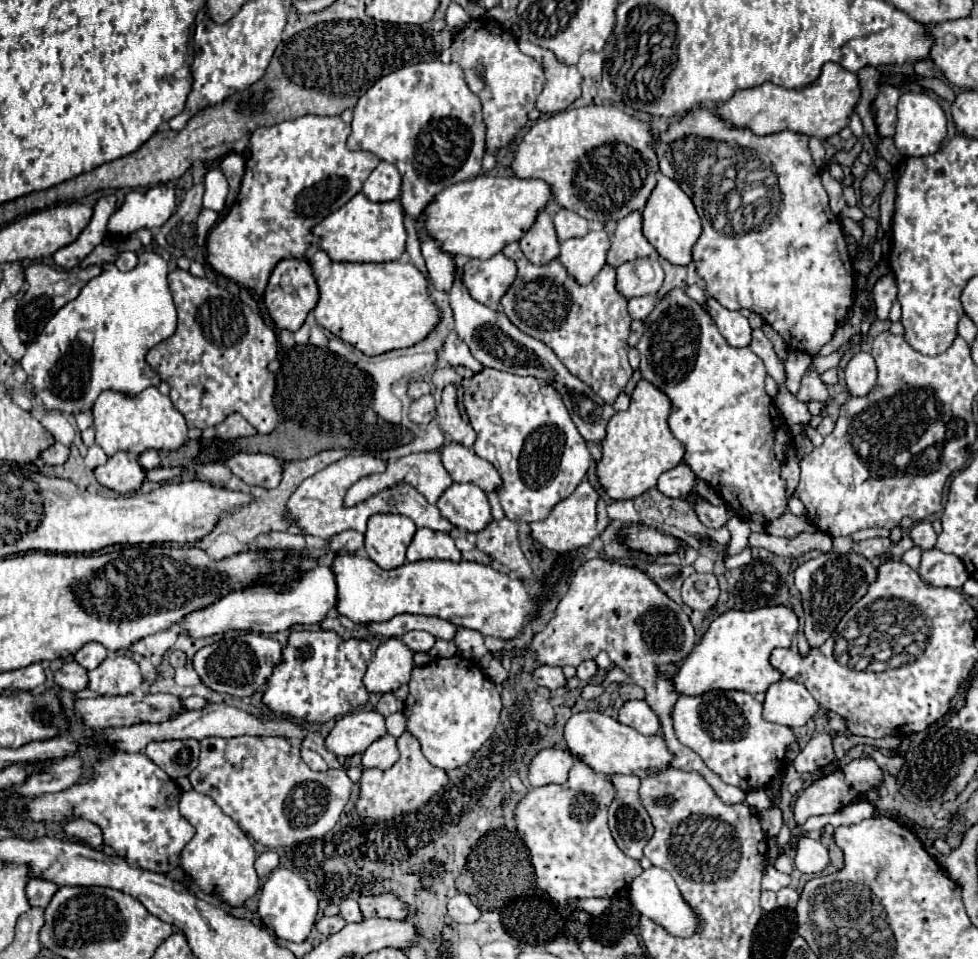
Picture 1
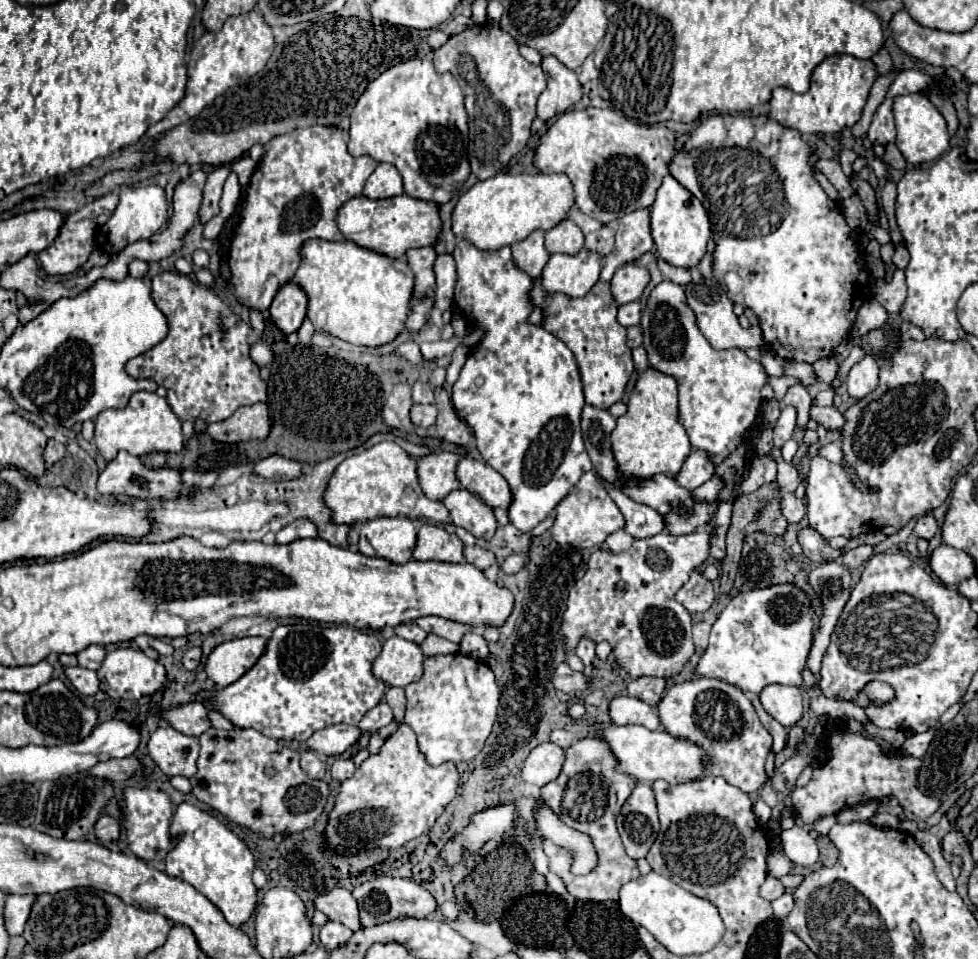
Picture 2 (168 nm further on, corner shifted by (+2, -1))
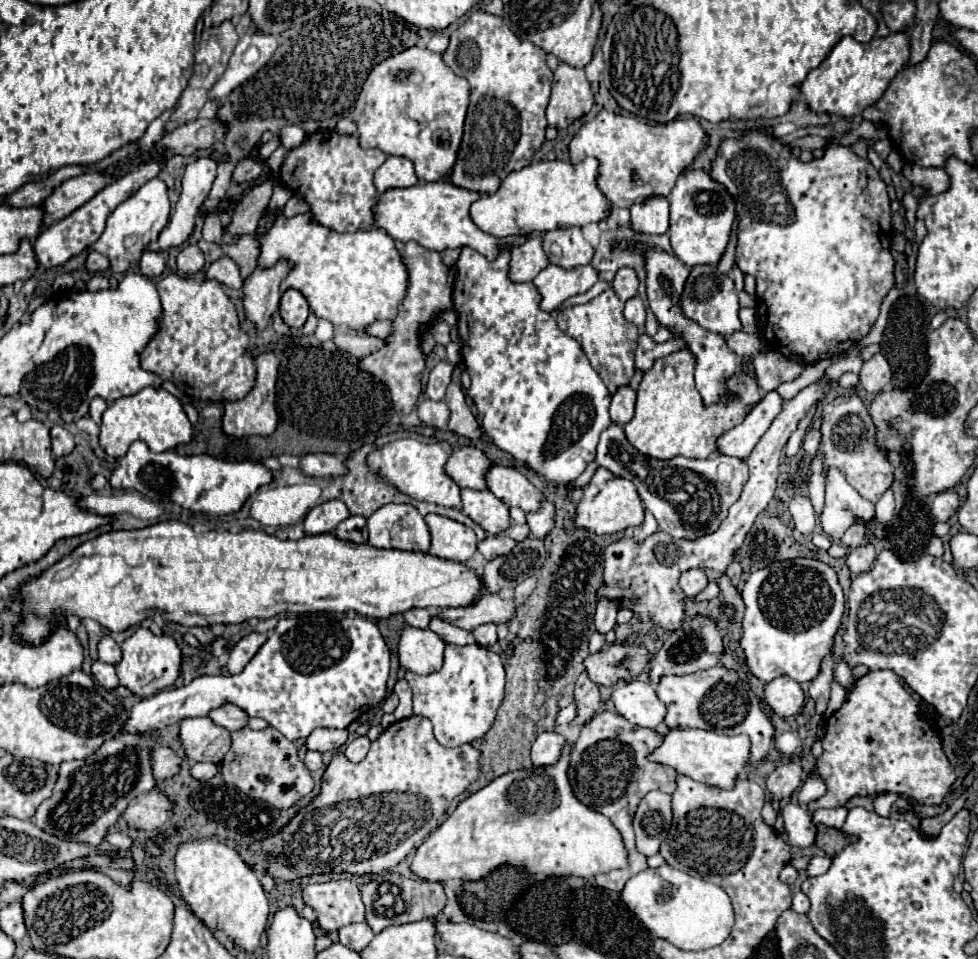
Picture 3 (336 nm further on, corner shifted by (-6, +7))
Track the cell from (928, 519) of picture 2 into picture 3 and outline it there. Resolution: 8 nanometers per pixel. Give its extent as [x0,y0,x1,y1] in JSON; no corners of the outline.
[931,490,959,522]

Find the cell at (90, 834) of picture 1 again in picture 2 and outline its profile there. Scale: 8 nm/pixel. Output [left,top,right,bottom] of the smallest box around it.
[93,816,121,844]

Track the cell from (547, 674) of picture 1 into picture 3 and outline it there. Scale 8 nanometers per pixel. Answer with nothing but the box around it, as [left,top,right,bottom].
[585,642,651,686]

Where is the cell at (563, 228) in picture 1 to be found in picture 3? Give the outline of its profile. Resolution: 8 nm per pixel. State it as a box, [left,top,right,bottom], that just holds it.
[543,228,593,268]

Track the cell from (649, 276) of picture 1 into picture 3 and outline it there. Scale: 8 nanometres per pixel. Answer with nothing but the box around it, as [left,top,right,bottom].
[613,268,639,302]

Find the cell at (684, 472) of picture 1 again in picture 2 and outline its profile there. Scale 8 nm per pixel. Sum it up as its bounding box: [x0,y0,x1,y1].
[675,452,715,490]

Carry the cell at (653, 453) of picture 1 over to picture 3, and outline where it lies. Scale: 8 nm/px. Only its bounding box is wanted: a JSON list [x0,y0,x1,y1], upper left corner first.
[623,348,763,460]

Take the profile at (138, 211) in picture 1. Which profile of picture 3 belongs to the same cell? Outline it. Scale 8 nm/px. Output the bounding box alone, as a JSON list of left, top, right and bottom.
[91,178,169,274]

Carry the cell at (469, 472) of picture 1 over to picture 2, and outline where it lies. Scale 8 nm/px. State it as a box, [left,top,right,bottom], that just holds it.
[455,458,511,510]

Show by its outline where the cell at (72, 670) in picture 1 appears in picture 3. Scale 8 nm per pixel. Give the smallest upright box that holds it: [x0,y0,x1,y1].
[93,662,119,690]

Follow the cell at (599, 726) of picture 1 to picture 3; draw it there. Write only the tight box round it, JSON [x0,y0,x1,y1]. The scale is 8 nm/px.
[649,728,753,788]

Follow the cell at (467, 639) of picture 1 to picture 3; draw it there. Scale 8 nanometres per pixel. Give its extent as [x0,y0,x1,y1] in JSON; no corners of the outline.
[473,624,497,648]

